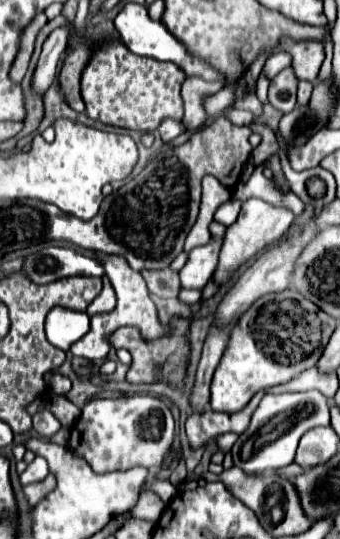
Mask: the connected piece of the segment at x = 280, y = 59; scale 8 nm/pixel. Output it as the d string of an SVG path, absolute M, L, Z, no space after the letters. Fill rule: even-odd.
M279 51L279 53L275 53L275 55L271 55L271 57L267 59L267 63L265 63L265 73L267 73L269 79L271 79L271 77L275 77L275 73L279 73L279 69L283 69L283 67L287 67L287 65L291 65L291 55L289 55L287 51Z

